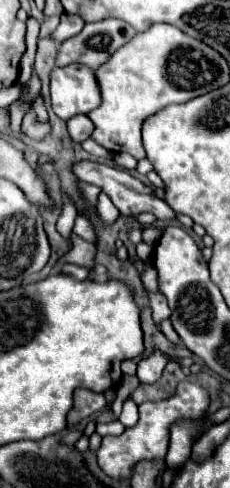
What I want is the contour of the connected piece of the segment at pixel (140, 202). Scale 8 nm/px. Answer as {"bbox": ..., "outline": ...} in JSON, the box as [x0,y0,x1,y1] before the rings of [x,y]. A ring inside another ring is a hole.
{"bbox":[74,161,176,221],"outline":[[[82,161],[74,165],[74,173],[80,181],[90,183],[90,185],[98,185],[110,199],[112,203],[118,207],[118,211],[122,215],[140,215],[144,211],[152,211],[160,221],[172,221],[176,219],[176,213],[168,207],[168,203],[164,199],[160,199],[152,187],[144,185],[142,181],[138,181],[136,177],[132,177],[128,171],[124,169],[114,169],[108,165],[100,165],[100,163],[92,163],[92,161]]]}

